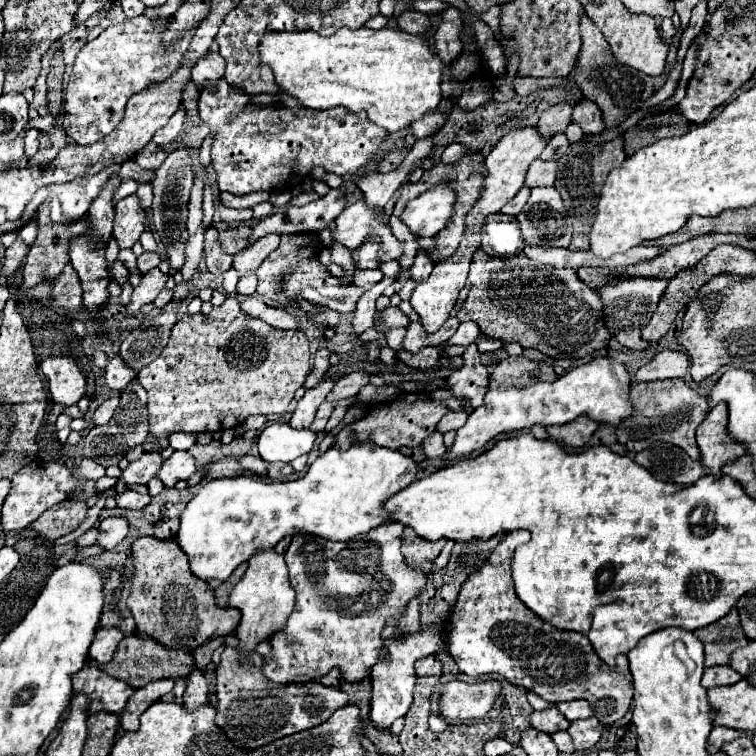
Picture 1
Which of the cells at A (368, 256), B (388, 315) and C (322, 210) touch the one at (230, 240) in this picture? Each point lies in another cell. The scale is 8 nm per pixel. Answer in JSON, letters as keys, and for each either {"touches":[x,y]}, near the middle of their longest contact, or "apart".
{"A":"apart","B":"apart","C":{"touches":[251,233]}}

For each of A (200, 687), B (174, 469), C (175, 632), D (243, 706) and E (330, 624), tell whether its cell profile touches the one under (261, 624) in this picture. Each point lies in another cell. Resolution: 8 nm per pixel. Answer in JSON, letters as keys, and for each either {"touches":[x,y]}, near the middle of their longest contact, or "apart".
{"A":"apart","B":"apart","C":{"touches":[241,615]},"D":{"touches":[244,652]},"E":{"touches":[294,597]}}

